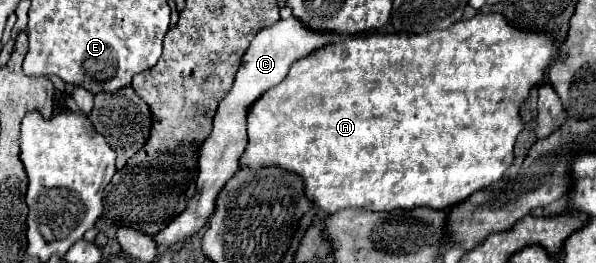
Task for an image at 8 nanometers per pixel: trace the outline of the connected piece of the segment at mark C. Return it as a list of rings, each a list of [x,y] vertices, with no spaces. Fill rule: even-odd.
[[[290,16],[288,20],[280,20],[274,26],[260,30],[254,36],[246,54],[242,56],[242,64],[236,74],[232,90],[218,104],[214,128],[210,132],[210,136],[204,140],[204,144],[200,146],[200,174],[198,174],[198,182],[196,182],[196,192],[188,200],[182,216],[176,216],[162,232],[152,236],[152,240],[156,244],[172,246],[176,242],[188,242],[194,234],[198,234],[208,224],[210,216],[214,214],[214,200],[218,198],[220,190],[228,184],[228,180],[236,174],[238,158],[242,156],[242,152],[246,148],[246,112],[248,112],[250,104],[254,100],[258,100],[258,96],[262,96],[262,92],[280,84],[294,60],[310,54],[312,50],[326,46],[328,42],[334,42],[334,38],[336,38],[336,34],[332,34],[332,32],[318,32],[318,30],[306,28],[296,16]]]

